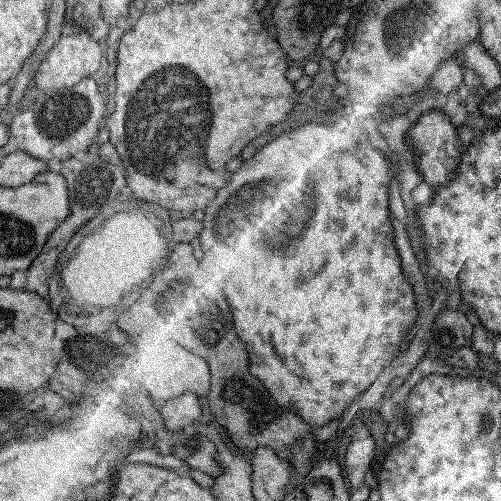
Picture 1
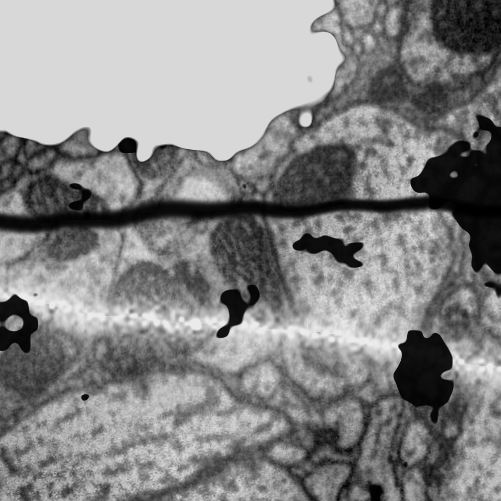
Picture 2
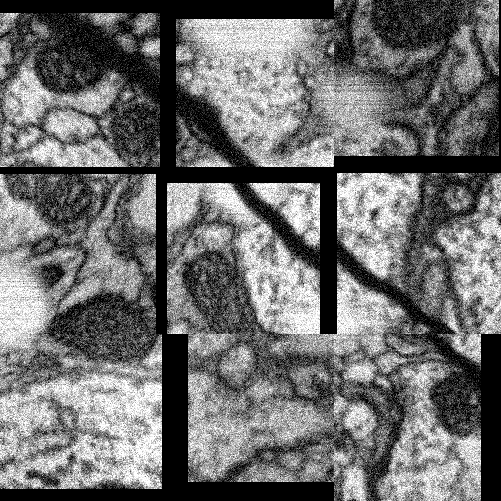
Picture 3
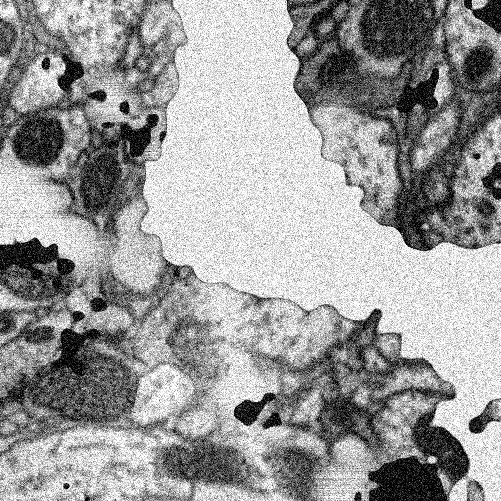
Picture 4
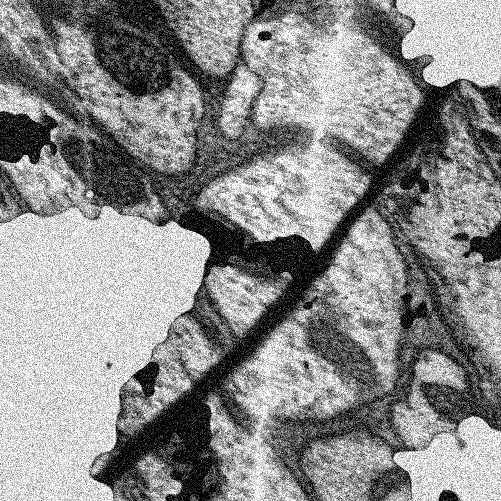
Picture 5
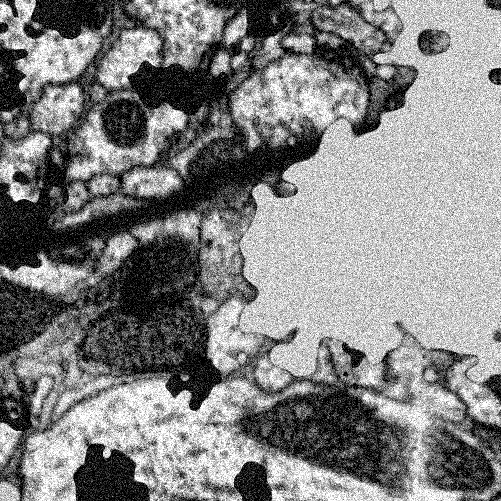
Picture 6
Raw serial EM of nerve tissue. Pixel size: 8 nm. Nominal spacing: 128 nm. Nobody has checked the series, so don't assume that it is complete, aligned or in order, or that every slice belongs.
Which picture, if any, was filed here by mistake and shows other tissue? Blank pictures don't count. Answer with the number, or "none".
5

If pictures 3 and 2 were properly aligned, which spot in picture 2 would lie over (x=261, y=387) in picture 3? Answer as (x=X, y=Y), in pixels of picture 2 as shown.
(x=293, y=395)

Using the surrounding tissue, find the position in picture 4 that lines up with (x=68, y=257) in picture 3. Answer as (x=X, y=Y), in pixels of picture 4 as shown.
(x=56, y=320)

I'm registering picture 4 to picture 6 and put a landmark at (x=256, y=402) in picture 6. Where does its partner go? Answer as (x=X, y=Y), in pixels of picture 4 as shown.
(x=186, y=441)

